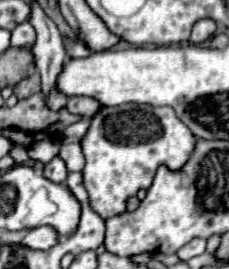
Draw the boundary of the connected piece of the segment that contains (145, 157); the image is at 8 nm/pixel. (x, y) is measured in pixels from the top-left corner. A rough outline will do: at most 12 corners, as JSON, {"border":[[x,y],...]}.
{"border":[[102,107],[82,137],[84,187],[126,211],[196,137],[170,107]]}

